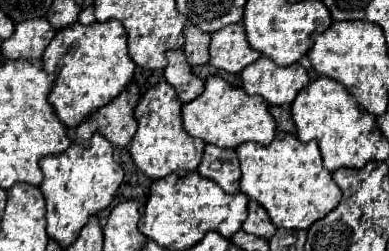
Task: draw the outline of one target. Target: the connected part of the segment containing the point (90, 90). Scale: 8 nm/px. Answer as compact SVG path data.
M104 21L82 25L74 23L56 31L54 39L42 55L42 69L54 75L54 85L48 95L58 119L66 127L78 127L82 119L110 103L132 79L136 63L126 49L126 31L120 21Z

